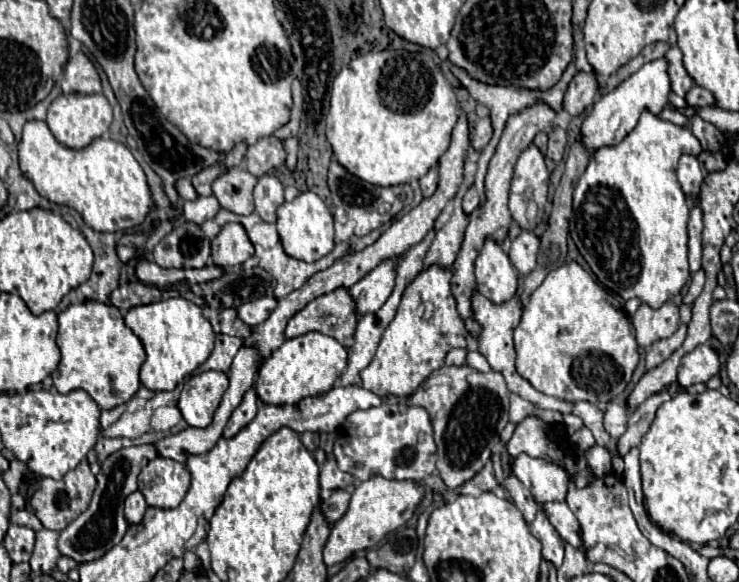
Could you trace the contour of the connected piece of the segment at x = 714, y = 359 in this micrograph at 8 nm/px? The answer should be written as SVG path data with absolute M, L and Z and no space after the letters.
M708 344L696 346L682 358L682 364L678 368L678 384L688 388L692 384L708 382L714 374L718 374L718 370L720 362L716 352Z

